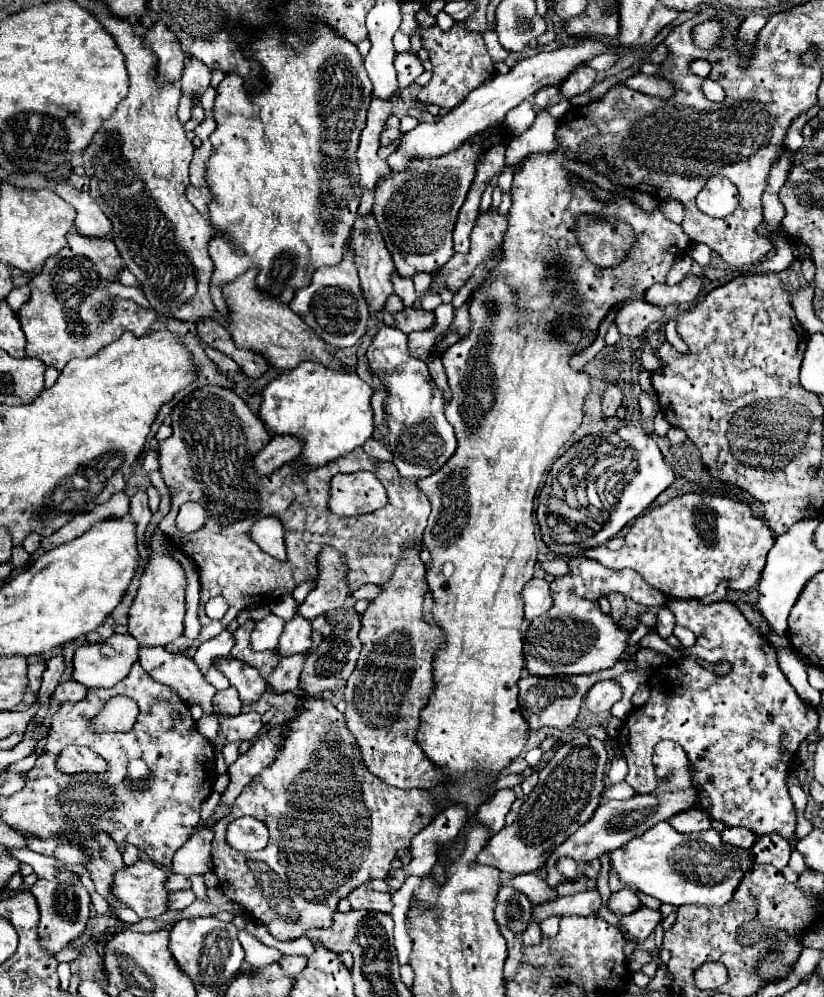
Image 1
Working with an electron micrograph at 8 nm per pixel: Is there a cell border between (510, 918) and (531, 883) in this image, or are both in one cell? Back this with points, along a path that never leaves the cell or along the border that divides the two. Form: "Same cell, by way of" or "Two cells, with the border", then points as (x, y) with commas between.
Two cells, with the border (500, 887), (505, 887), (506, 885), (514, 886), (515, 890), (525, 894), (534, 906)

